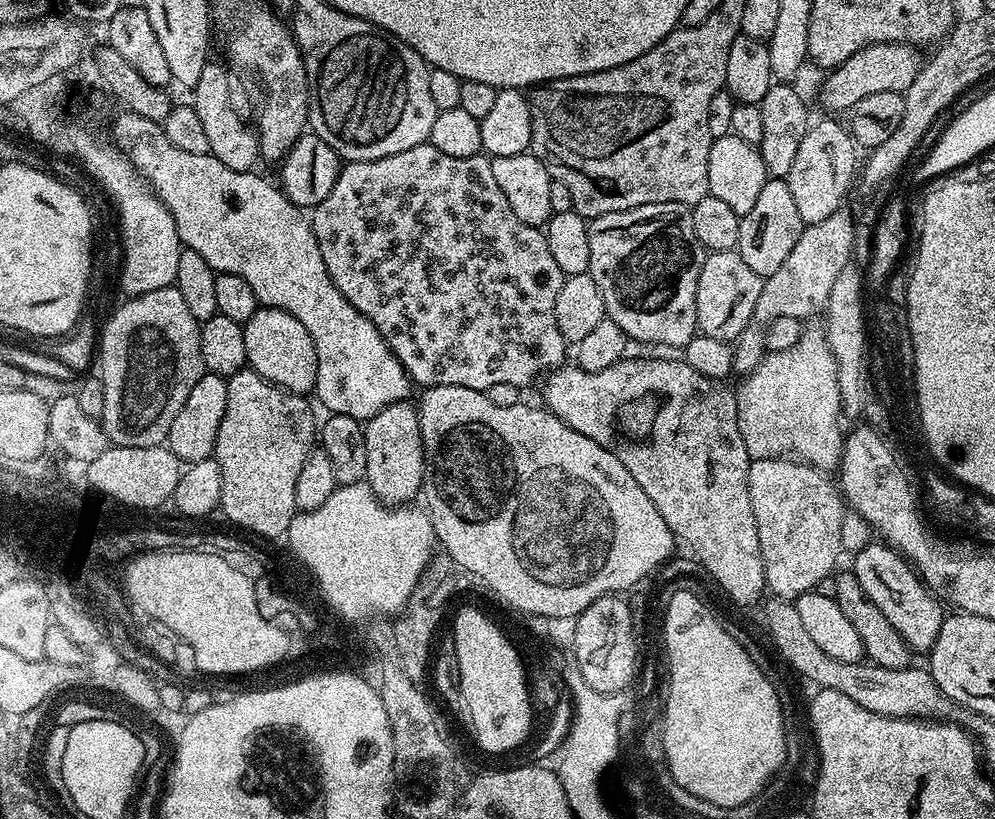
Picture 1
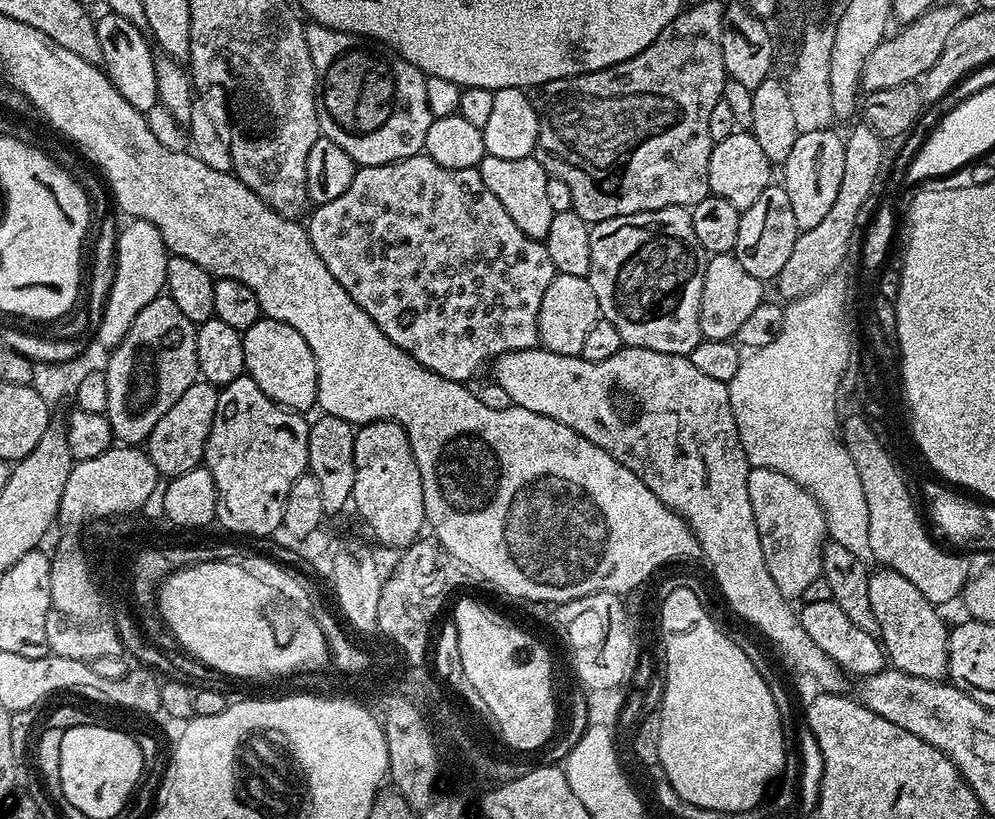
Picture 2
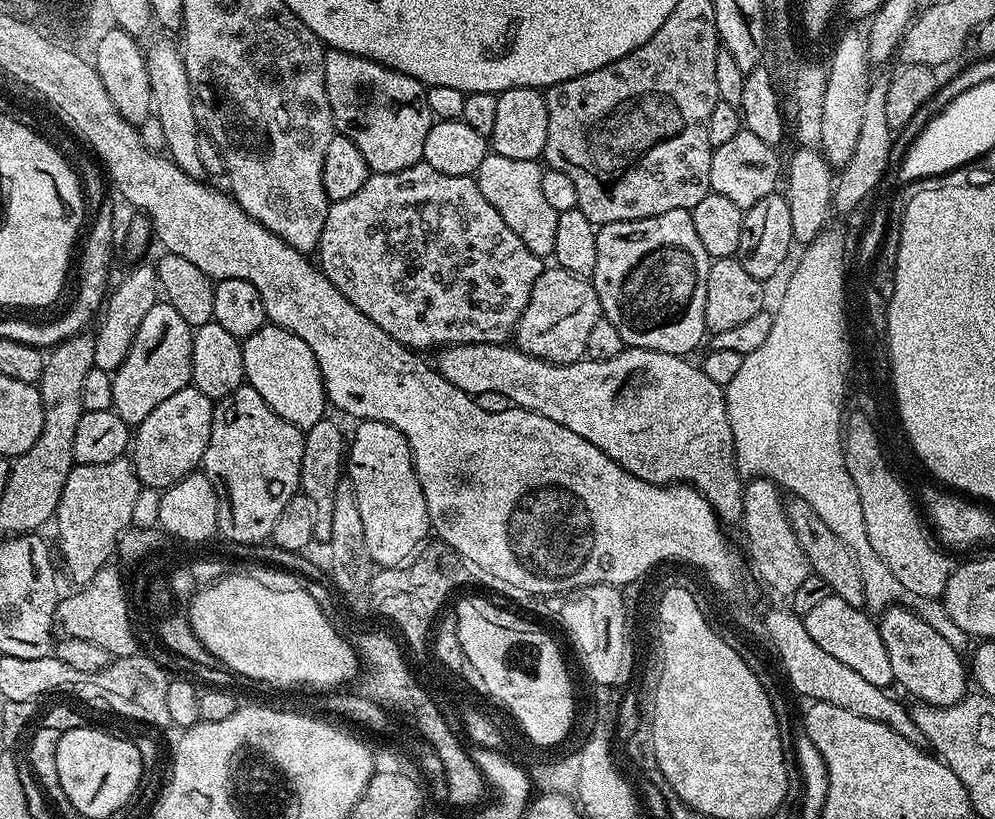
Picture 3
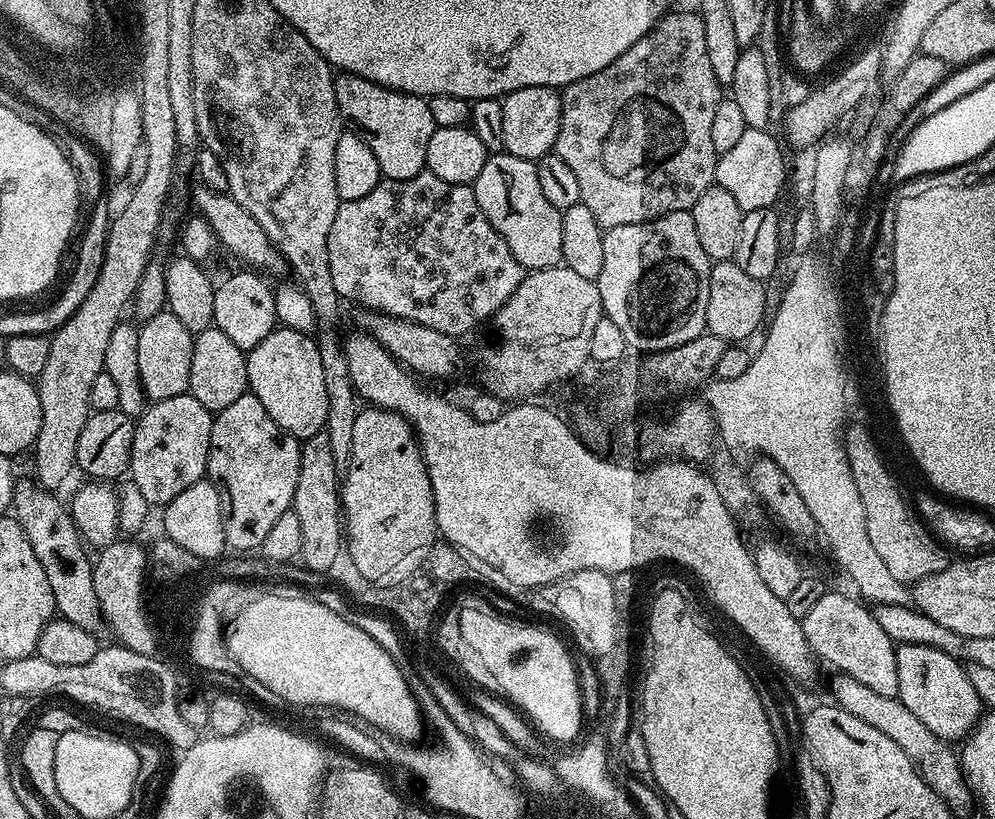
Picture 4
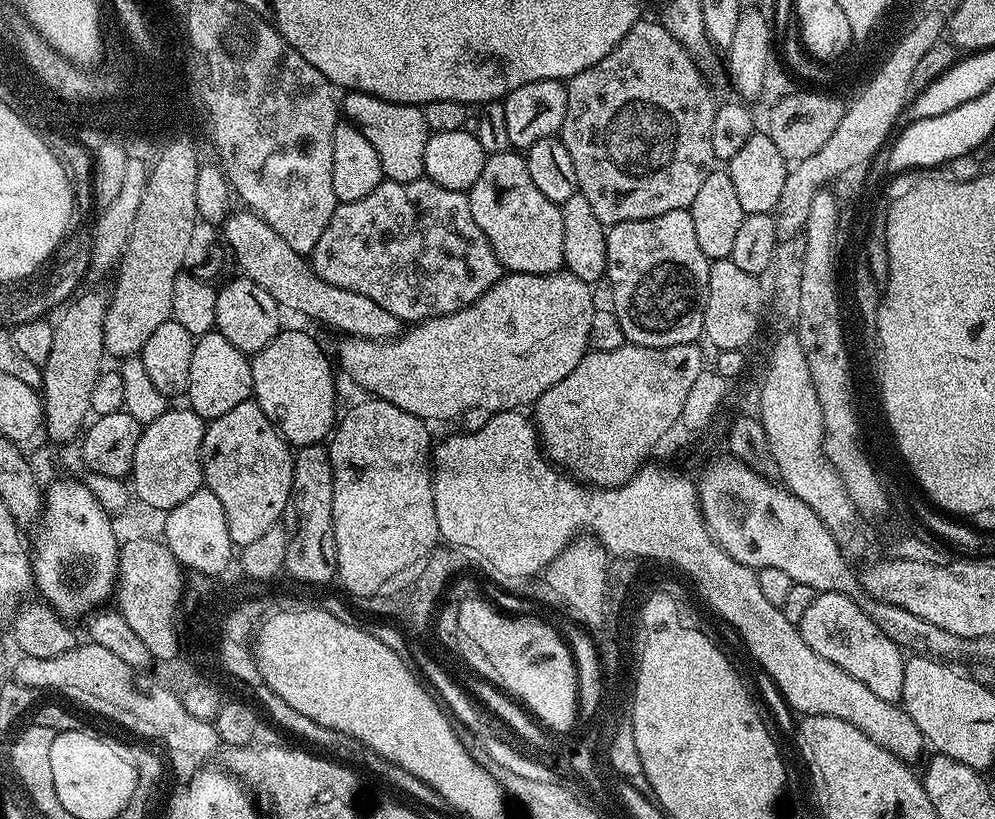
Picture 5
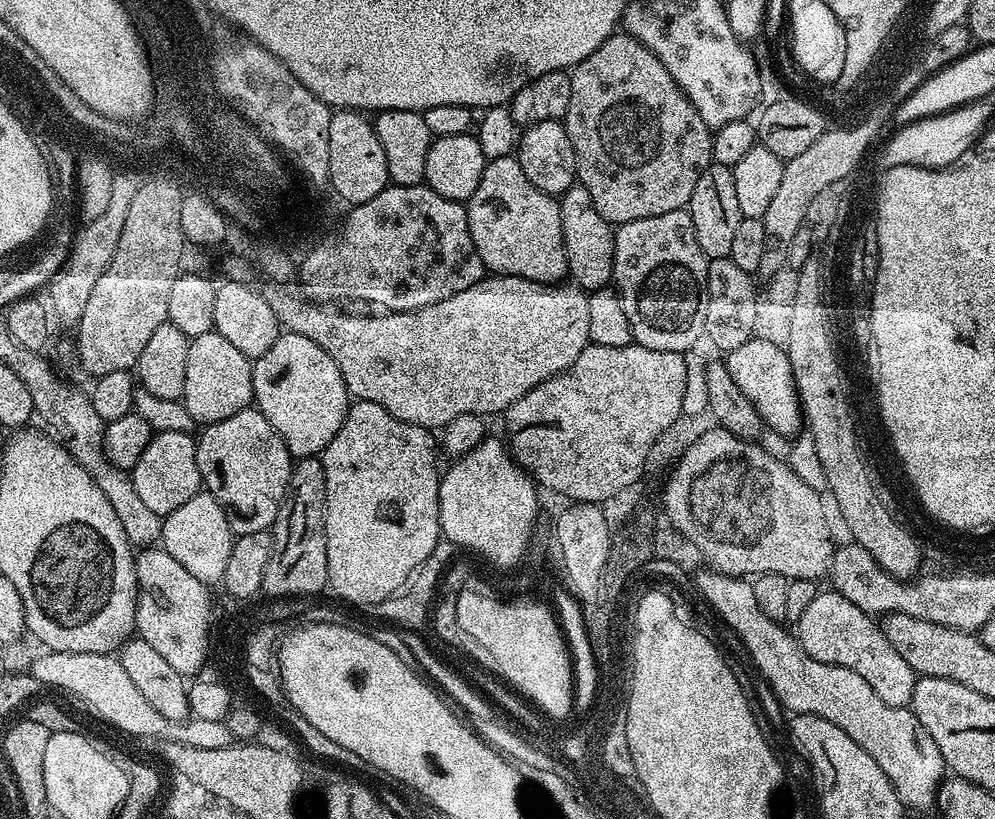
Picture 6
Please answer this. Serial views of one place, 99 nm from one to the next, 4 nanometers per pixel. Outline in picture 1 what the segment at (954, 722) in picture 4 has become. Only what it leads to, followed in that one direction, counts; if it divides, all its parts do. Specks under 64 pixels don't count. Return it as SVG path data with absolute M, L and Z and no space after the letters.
M869 542L851 560L850 570L858 578L862 590L866 590L866 598L882 610L882 618L886 618L886 622L902 634L905 644L913 653L931 653L946 612L940 609L941 601L926 587L912 565L895 548L883 542Z

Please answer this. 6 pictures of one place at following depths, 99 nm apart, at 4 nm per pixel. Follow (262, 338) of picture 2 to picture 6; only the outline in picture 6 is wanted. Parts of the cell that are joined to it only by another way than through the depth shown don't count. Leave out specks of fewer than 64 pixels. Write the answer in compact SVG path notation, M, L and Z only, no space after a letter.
M281 331L274 346L253 363L252 394L255 407L274 426L294 458L319 457L338 434L350 403L348 387L334 366L334 358L318 342L286 331Z

